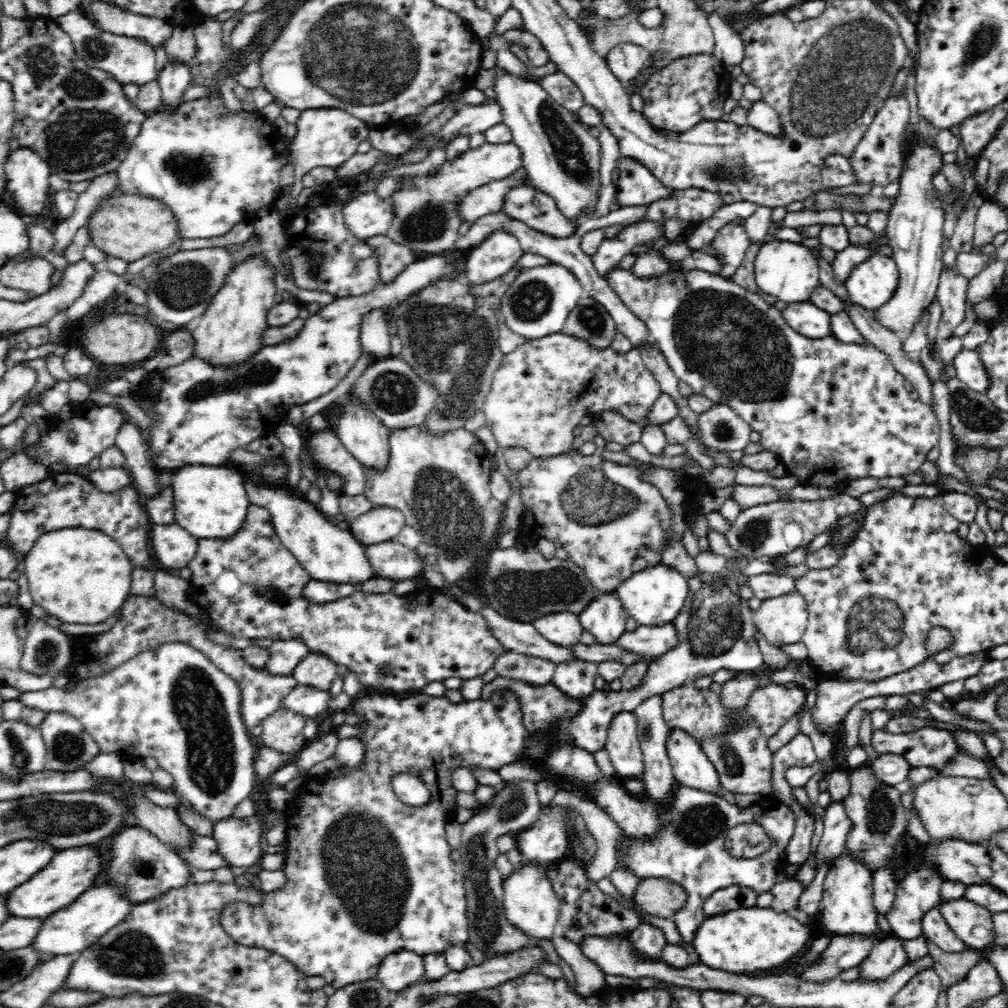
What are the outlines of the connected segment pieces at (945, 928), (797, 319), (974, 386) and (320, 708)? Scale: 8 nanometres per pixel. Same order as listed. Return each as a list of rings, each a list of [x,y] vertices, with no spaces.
[[[936,907],[930,908],[922,916],[920,927],[922,927],[923,936],[936,944],[944,952],[962,952],[970,948],[952,931],[946,919],[944,919]]]
[[[807,302],[788,303],[781,311],[788,326],[808,338],[832,336],[830,314]]]
[[[962,348],[952,360],[955,366],[956,376],[972,390],[983,394],[984,390],[990,386],[988,373],[984,368],[984,363],[980,360],[976,350]]]
[[[296,685],[285,697],[281,704],[304,716],[315,717],[329,709],[332,696],[328,690],[318,690],[313,686]]]

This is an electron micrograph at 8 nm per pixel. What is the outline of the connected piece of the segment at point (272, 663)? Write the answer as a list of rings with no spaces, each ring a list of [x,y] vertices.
[[[287,639],[275,641],[270,648],[270,660],[265,669],[272,674],[292,674],[298,663],[312,654],[308,645],[299,639]]]

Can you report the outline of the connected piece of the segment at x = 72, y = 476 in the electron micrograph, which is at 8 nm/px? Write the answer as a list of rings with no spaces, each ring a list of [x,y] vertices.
[[[54,473],[47,479],[22,487],[15,493],[16,503],[11,510],[10,530],[2,539],[10,549],[22,554],[44,534],[66,528],[100,530],[110,536],[127,554],[133,567],[158,565],[152,556],[150,532],[152,522],[145,508],[138,502],[138,491],[134,486],[106,494],[94,487],[89,479],[78,473]]]

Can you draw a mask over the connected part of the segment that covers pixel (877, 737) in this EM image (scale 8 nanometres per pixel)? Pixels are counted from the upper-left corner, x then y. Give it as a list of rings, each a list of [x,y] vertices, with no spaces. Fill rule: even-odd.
[[[923,726],[919,730],[902,734],[891,734],[876,729],[872,735],[872,746],[874,746],[874,750],[876,750],[878,754],[886,754],[886,752],[899,754],[903,756],[913,768],[926,766],[928,768],[934,768],[938,774],[941,774],[946,767],[949,767],[957,759],[958,755],[974,757],[957,744],[952,732],[931,727],[923,728]]]

